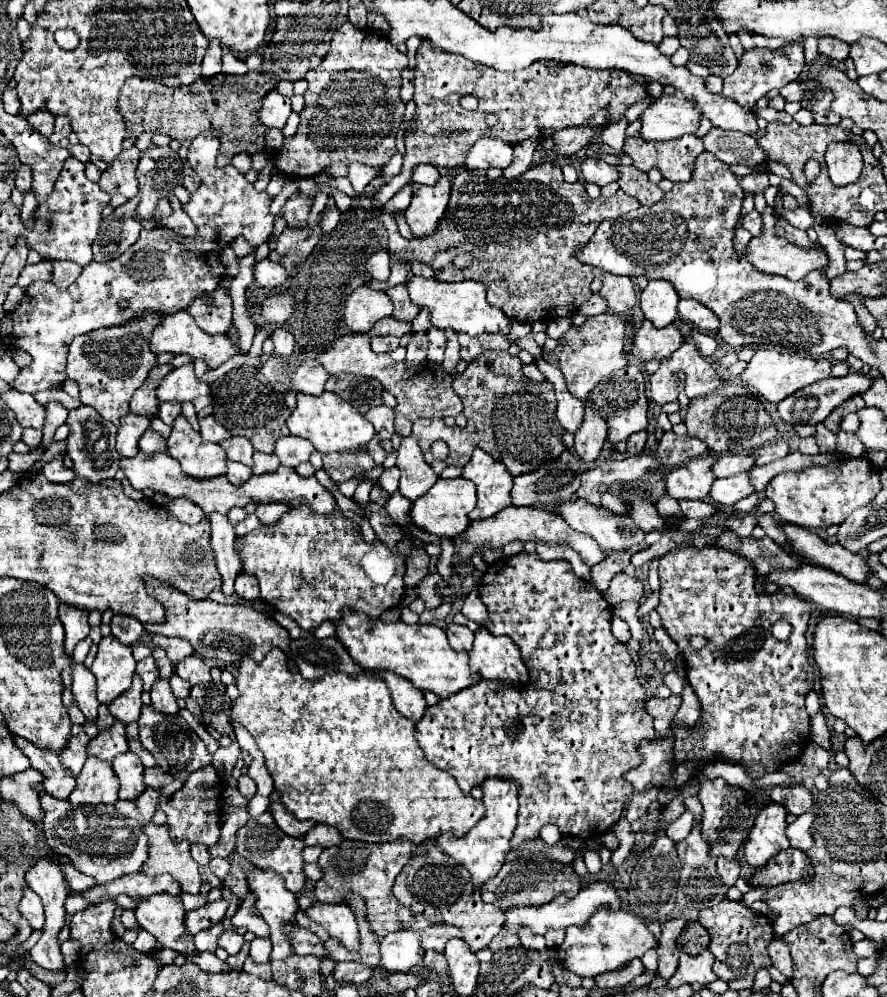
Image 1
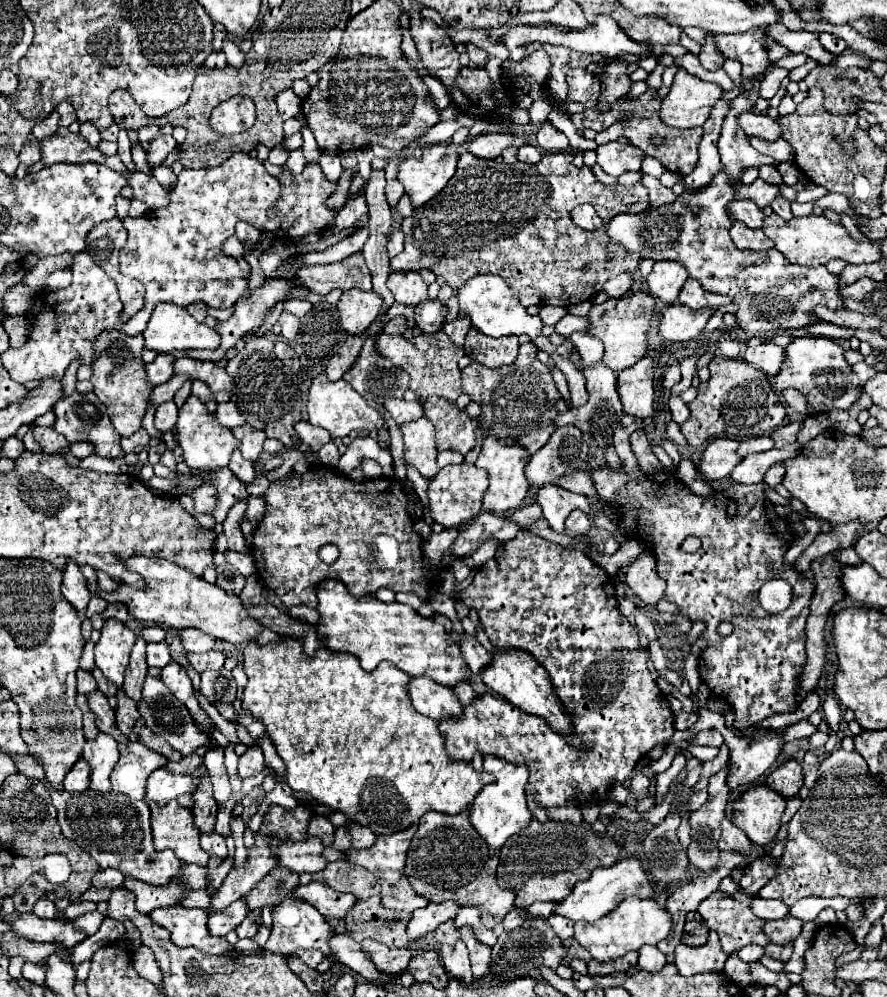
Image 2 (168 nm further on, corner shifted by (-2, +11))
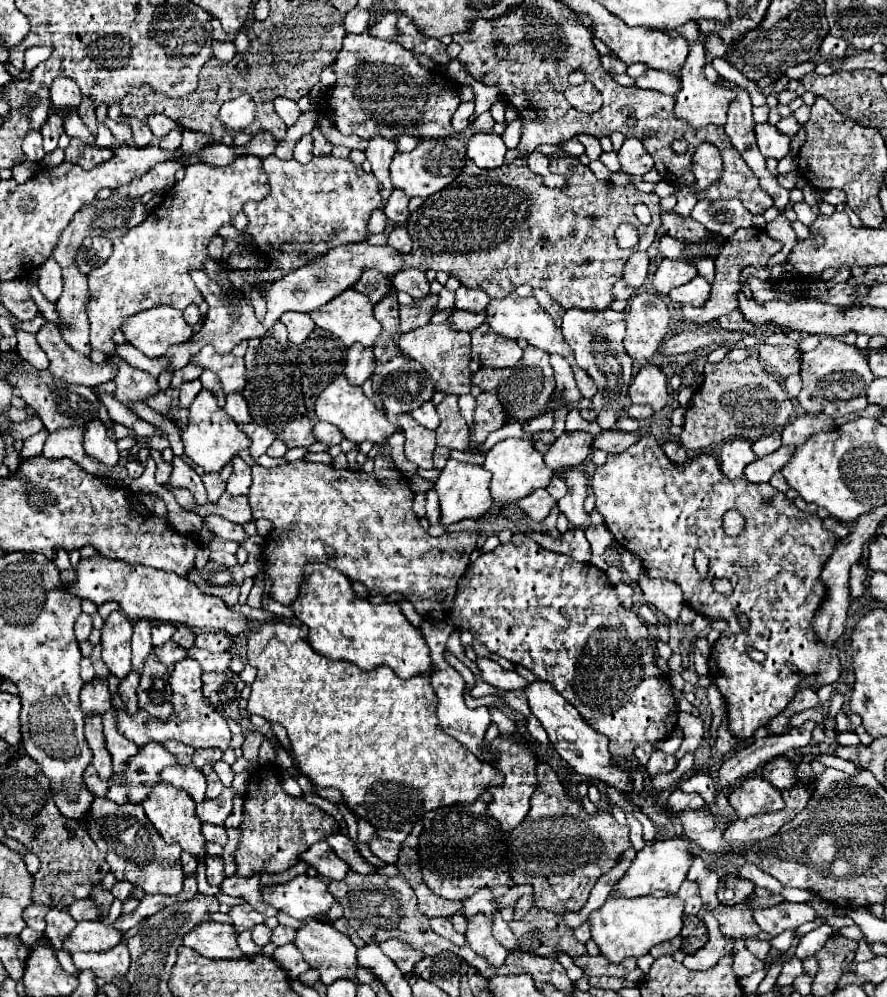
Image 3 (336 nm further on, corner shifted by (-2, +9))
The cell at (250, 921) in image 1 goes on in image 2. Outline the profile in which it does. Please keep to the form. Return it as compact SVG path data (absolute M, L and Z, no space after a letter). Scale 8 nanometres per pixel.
M275 867L263 881L259 881L259 885L255 885L255 889L246 895L244 900L249 909L259 909L267 904L277 905L297 885L299 875L283 867Z

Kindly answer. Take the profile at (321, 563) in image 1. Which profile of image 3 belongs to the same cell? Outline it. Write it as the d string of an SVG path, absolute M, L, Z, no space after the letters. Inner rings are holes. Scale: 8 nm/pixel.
M389 449L375 455L375 469L371 473L335 469L331 465L293 461L277 467L253 465L253 485L249 489L249 503L255 519L271 519L273 529L263 545L263 565L273 583L271 597L283 605L291 605L299 597L299 585L303 581L303 569L307 563L325 563L339 569L351 581L359 581L367 587L369 595L403 593L417 613L429 619L443 619L451 609L457 581L469 565L469 555L477 547L477 533L451 533L443 537L431 537L419 527L411 509L413 493L407 479L391 465ZM325 545L335 549L335 561L325 555Z

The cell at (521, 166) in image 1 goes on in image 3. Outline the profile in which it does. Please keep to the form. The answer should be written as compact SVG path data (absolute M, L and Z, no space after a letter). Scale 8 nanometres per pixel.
M531 153L527 157L527 165L529 165L531 171L535 171L539 175L547 175L549 173L549 169L547 169L549 167L549 157L543 155L543 153Z

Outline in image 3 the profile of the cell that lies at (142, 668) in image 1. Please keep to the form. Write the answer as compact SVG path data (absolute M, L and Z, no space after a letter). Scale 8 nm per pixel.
M167 641L167 643L159 645L159 647L153 647L151 653L153 653L165 667L173 667L177 661L181 661L181 659L187 657L187 651L181 649L181 647L177 647L173 641Z

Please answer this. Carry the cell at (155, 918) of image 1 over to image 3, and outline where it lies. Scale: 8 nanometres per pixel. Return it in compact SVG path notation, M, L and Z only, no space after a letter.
M203 921L183 937L183 945L195 949L209 959L239 959L243 953L239 951L235 937L237 933L233 935L231 925Z

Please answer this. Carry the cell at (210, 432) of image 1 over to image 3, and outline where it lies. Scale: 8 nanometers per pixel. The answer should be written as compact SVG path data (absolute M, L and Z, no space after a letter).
M239 393L227 395L227 403L225 403L223 409L227 411L227 415L229 415L239 427L251 421L251 415L249 415L249 409L247 409L247 401L245 401L243 395L239 395Z

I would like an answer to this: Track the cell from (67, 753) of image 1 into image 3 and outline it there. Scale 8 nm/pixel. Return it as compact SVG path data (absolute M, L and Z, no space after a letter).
M93 679L81 689L81 711L85 717L103 715L111 709L111 693L105 679Z

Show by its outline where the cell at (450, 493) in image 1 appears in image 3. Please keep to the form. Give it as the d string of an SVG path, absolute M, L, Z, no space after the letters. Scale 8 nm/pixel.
M449 459L445 469L441 471L437 483L435 483L435 489L439 493L439 501L441 501L441 521L439 521L439 525L449 527L449 525L453 525L461 519L479 519L479 517L487 515L487 511L493 507L489 483L491 483L491 473L485 471L483 467Z

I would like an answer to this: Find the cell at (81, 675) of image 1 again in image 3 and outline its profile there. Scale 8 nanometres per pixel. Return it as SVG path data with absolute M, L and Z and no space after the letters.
M109 709L101 717L103 717L103 725L105 725L107 749L109 749L111 757L113 757L113 773L117 775L117 773L121 773L125 769L127 759L131 755L135 755L139 751L139 747L119 733L119 729L117 729L117 711Z

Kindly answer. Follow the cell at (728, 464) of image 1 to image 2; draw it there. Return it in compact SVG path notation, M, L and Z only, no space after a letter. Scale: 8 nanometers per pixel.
M757 437L757 439L749 439L749 441L743 441L739 445L739 455L745 457L745 455L751 455L751 453L761 453L761 451L769 451L775 447L775 441L771 437Z

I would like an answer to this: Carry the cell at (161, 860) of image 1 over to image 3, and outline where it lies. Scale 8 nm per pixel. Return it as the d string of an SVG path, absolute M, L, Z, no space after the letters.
M157 783L153 793L141 803L141 807L145 809L149 821L159 831L159 835L167 845L179 843L183 851L191 853L195 859L199 857L199 853L205 847L205 839L201 835L201 821L195 817L195 803L185 791L179 791L167 783Z

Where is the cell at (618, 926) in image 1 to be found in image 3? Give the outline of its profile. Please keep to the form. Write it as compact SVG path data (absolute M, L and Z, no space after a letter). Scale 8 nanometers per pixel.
M675 895L663 899L657 897L607 897L605 905L589 915L591 939L597 943L599 951L607 957L609 963L621 963L625 957L641 957L649 953L651 947L673 939L681 933L683 927L683 901Z

